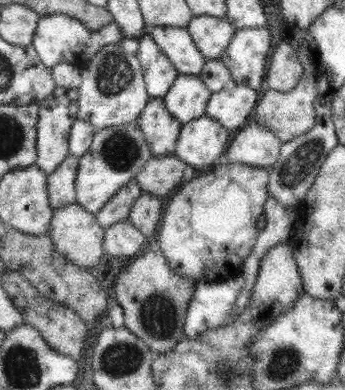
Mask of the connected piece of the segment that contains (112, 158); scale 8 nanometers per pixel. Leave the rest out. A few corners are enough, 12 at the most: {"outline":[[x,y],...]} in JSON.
{"outline":[[137,121],[97,130],[76,203],[96,214],[151,156]]}

